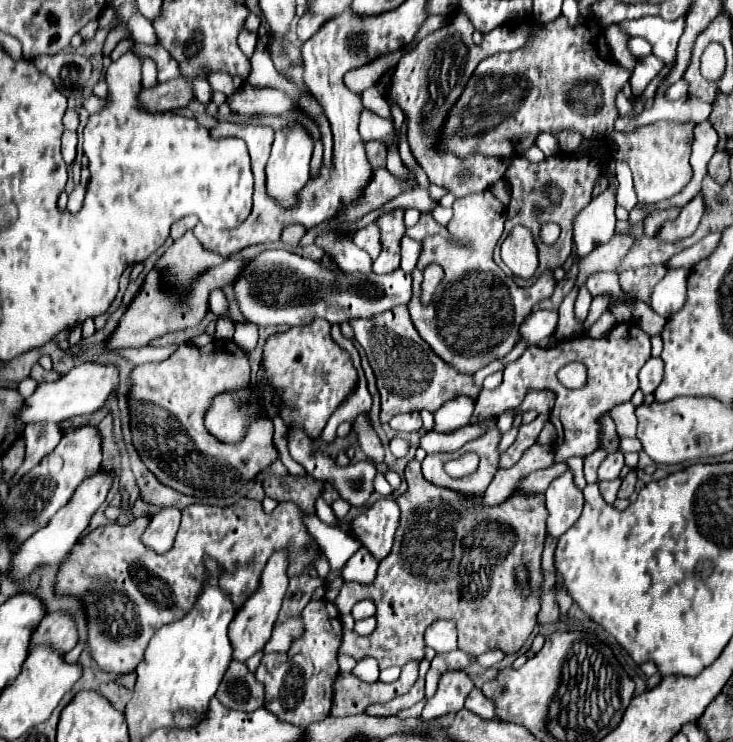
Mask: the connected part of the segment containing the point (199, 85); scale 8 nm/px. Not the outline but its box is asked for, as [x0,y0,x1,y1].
[191,78,213,104]

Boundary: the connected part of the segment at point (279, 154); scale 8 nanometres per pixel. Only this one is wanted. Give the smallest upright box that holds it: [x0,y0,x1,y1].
[265,124,313,208]

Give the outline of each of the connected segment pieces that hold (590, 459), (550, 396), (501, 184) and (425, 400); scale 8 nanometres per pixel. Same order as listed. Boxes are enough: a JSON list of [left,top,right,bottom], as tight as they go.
[[583,450,607,484],[515,390,555,414],[490,179,510,206],[351,306,481,422]]

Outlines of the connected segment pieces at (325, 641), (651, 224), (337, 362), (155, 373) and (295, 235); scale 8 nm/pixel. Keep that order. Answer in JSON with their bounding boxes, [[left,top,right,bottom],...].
[[255,600,341,726],[643,208,679,238],[261,318,357,438],[129,340,277,498],[281,224,307,246]]

